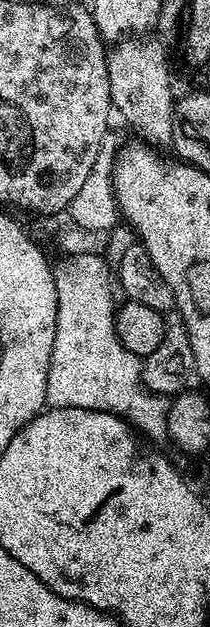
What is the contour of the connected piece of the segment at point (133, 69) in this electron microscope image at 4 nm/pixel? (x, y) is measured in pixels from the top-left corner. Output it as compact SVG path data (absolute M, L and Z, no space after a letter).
M123 40L107 53L108 80L110 81L110 100L115 111L122 113L122 118L132 126L141 139L155 147L169 147L172 143L172 116L176 93L170 83L170 62L166 59L166 50L158 42L150 40Z

